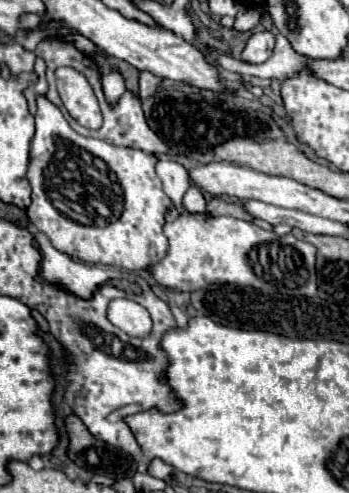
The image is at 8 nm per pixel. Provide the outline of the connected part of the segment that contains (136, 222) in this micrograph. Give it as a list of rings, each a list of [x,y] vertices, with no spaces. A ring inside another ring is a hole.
[[[37,96],[35,136],[26,174],[33,190],[33,202],[27,208],[27,216],[37,230],[49,236],[55,248],[67,252],[71,258],[93,264],[119,266],[125,270],[149,270],[157,266],[167,252],[163,224],[165,212],[171,208],[171,200],[165,196],[161,180],[155,174],[155,162],[157,158],[143,150],[119,148],[105,140],[77,134],[65,122],[61,110],[47,100],[47,96]]]

